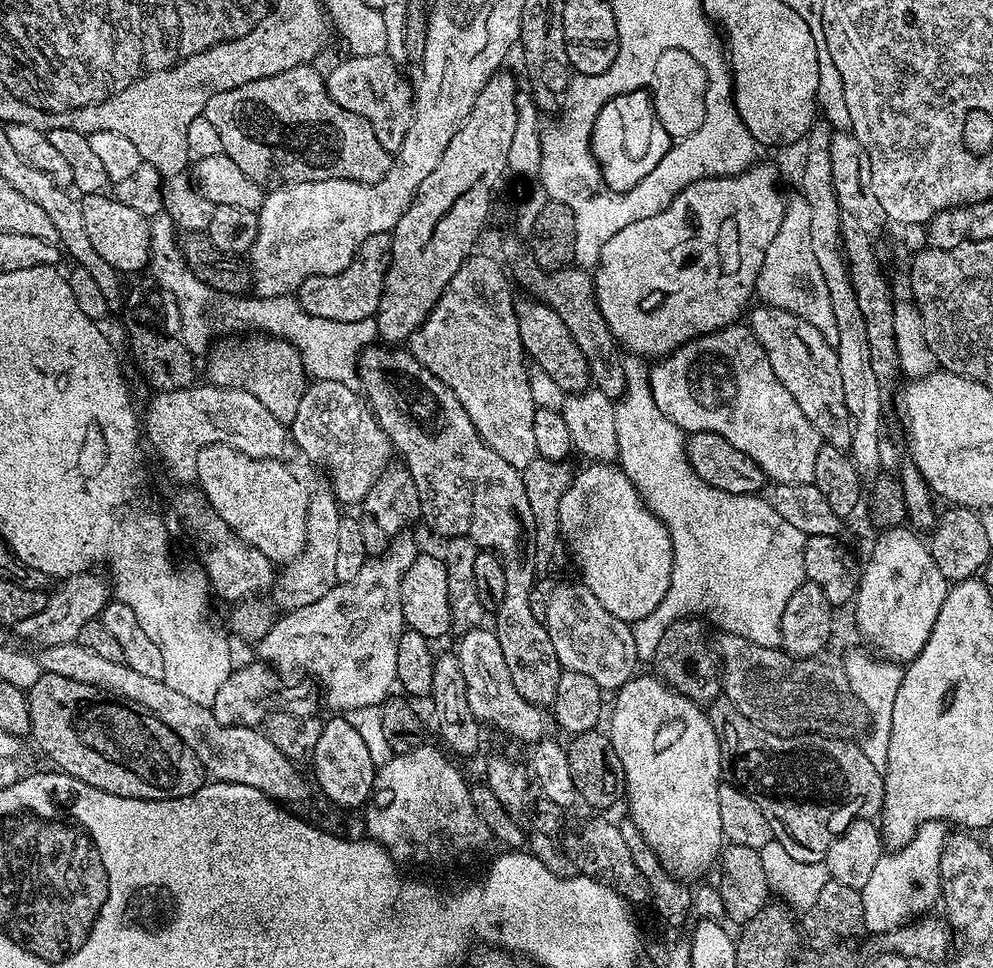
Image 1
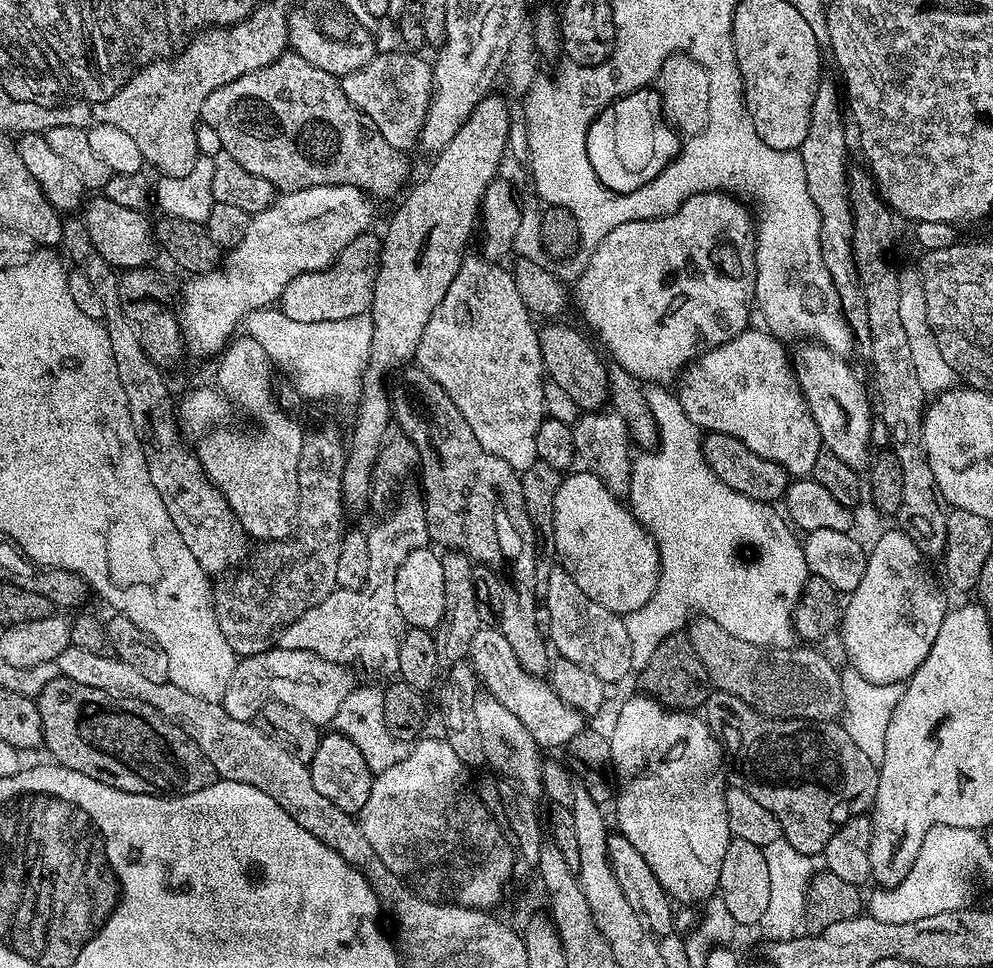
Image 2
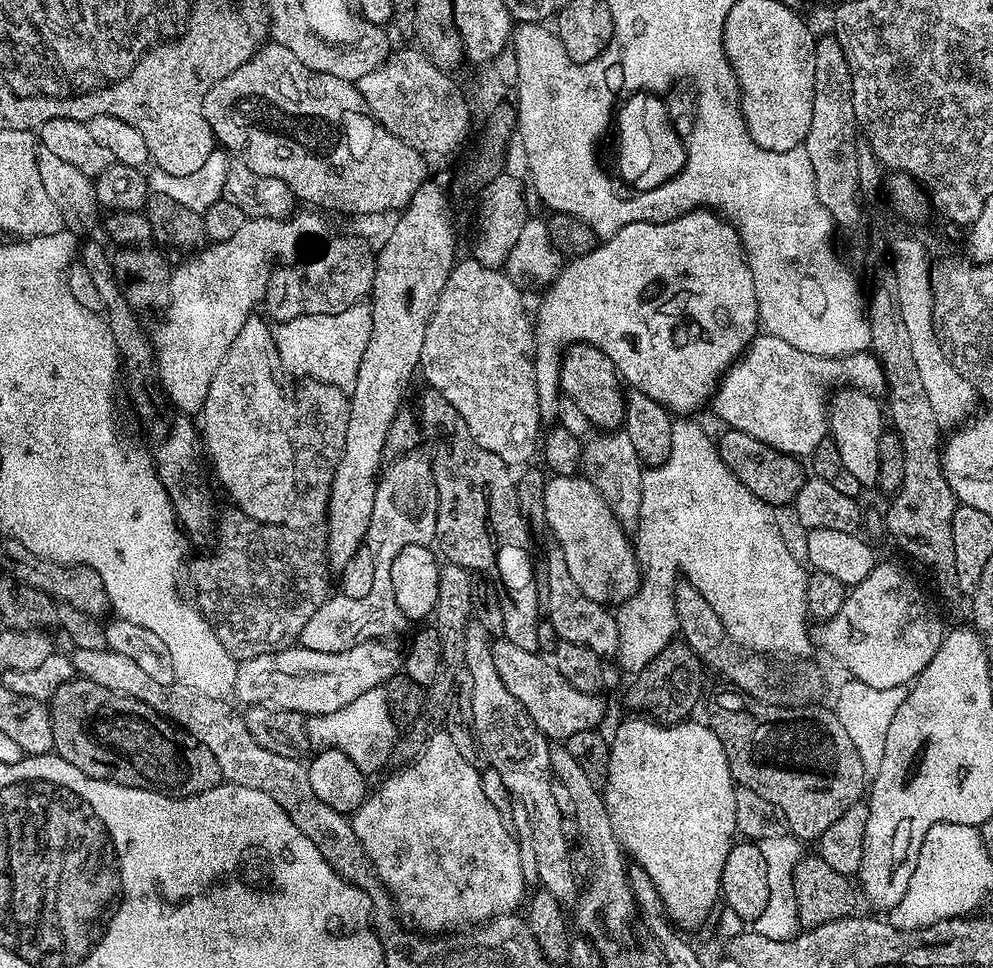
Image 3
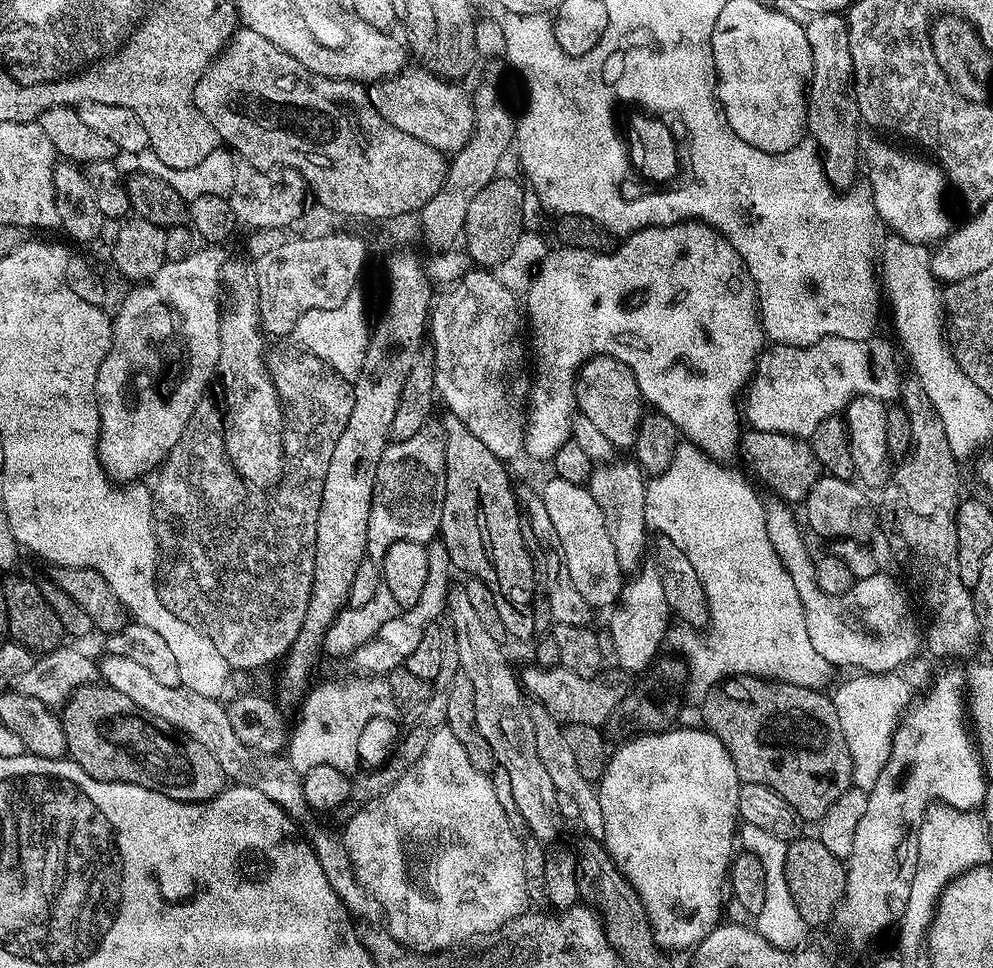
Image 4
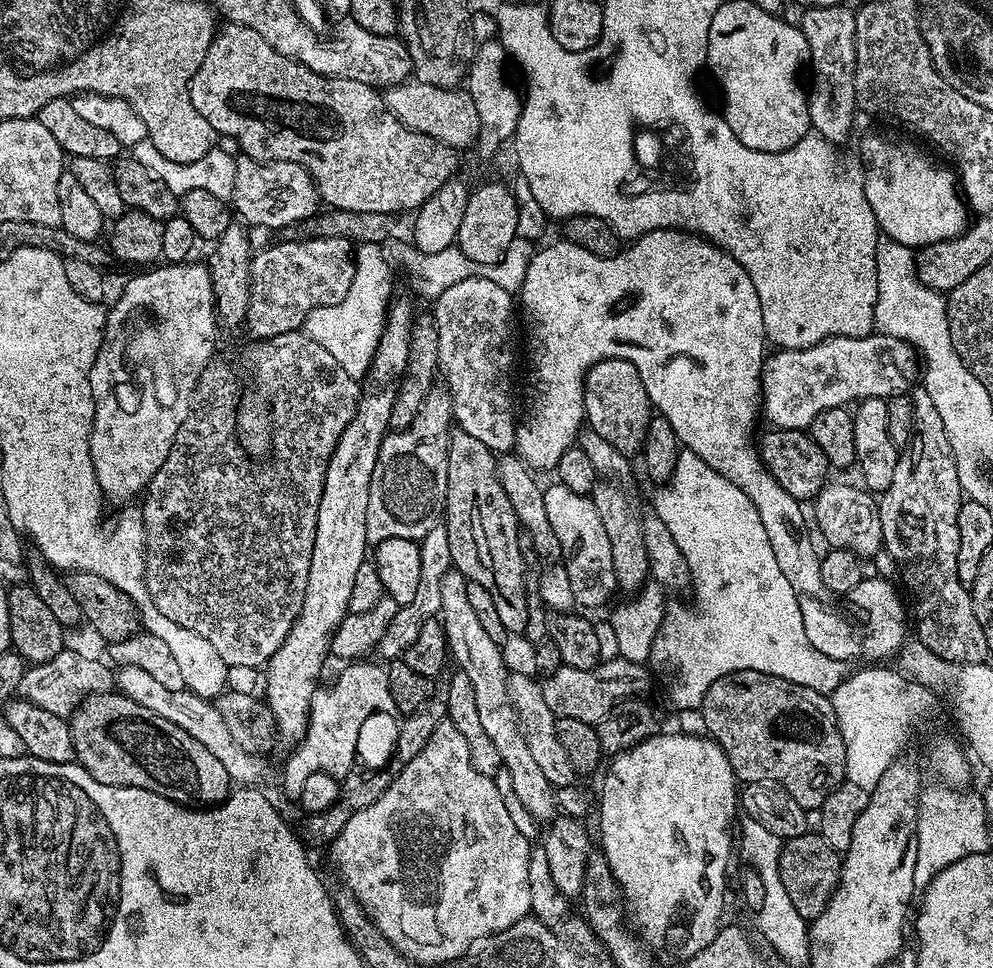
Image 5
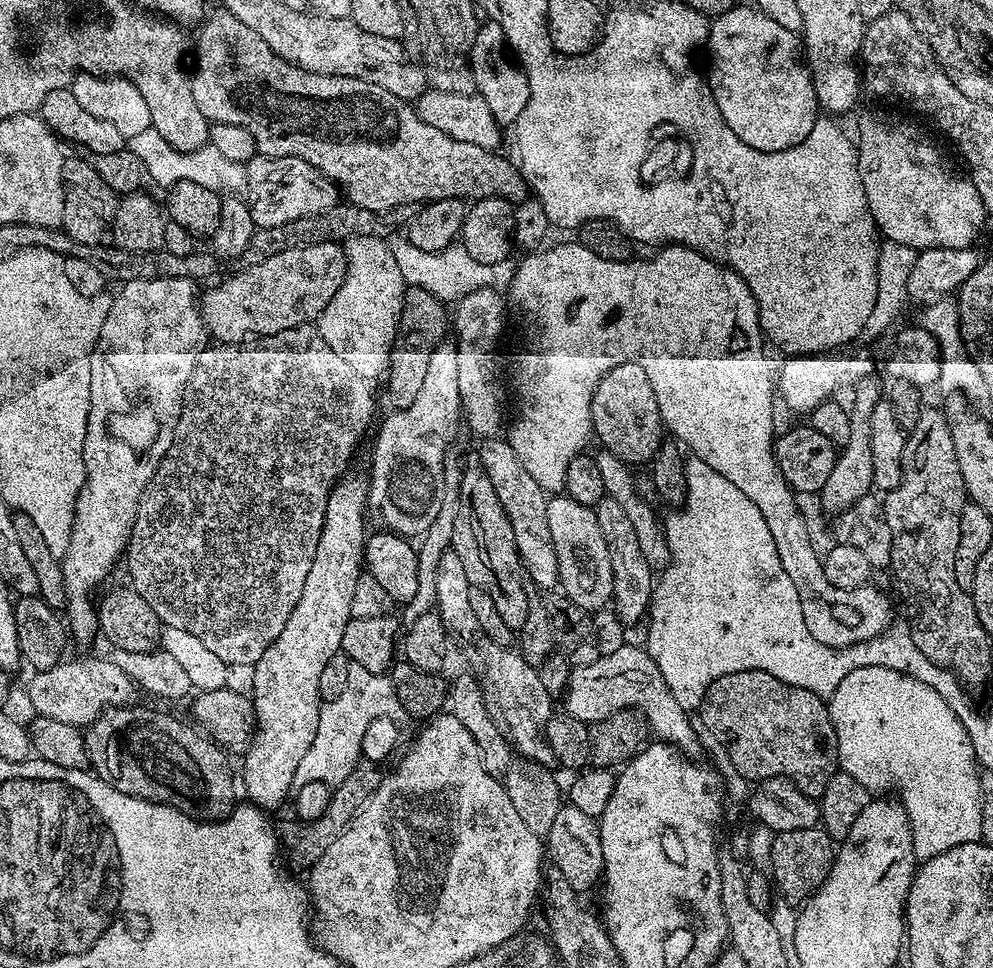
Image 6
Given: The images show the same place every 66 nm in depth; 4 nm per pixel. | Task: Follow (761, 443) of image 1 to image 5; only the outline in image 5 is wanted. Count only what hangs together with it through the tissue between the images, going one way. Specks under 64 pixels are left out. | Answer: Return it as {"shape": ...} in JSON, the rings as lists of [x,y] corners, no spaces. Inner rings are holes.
{"shape":[[[873,334],[871,336],[832,336],[820,344],[809,348],[786,348],[776,350],[765,359],[764,370],[760,374],[760,398],[762,416],[769,420],[773,429],[799,428],[811,429],[814,418],[822,410],[842,408],[853,402],[864,400],[868,396],[896,396],[909,387],[908,375],[918,368],[918,353],[904,340],[893,336]]]}

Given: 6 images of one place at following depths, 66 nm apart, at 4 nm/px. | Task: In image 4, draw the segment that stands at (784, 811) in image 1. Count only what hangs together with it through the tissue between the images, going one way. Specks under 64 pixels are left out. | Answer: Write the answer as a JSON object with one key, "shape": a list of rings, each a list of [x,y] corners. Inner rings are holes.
{"shape":[[[733,676],[708,691],[702,711],[703,727],[713,732],[722,746],[726,746],[741,781],[774,790],[796,811],[801,821],[818,822],[830,806],[834,806],[834,802],[853,787],[850,746],[846,746],[831,695],[815,688],[773,682],[759,676]]]}

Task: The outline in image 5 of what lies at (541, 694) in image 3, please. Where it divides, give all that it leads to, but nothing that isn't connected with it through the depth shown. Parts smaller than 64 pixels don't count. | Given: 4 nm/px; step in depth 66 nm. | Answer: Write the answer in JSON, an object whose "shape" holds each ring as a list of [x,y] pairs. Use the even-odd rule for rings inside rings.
{"shape":[[[605,659],[590,670],[561,667],[540,684],[542,694],[546,698],[546,706],[550,706],[550,710],[558,718],[578,718],[578,722],[595,726],[602,718],[606,718],[606,714],[610,714],[610,710],[618,701],[644,694],[648,688],[647,667],[643,663],[613,659]]]}

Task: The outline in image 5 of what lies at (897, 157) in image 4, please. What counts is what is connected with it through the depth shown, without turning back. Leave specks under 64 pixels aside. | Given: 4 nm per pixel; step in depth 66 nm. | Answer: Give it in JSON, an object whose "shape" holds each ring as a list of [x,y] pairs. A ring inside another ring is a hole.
{"shape":[[[868,136],[860,144],[858,160],[866,172],[866,202],[872,200],[870,210],[874,210],[874,218],[887,239],[913,250],[923,250],[929,244],[961,236],[968,227],[970,212],[953,169],[939,168],[922,149],[912,144],[903,144],[900,140],[887,140],[884,136]]]}

